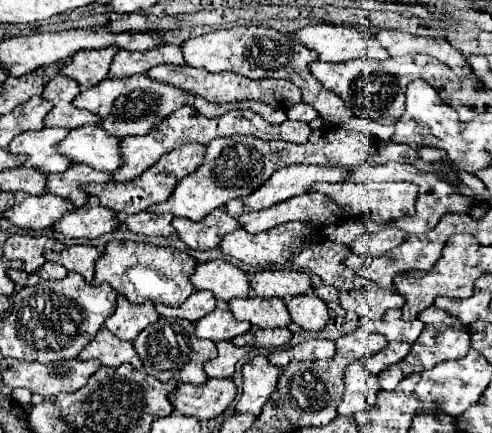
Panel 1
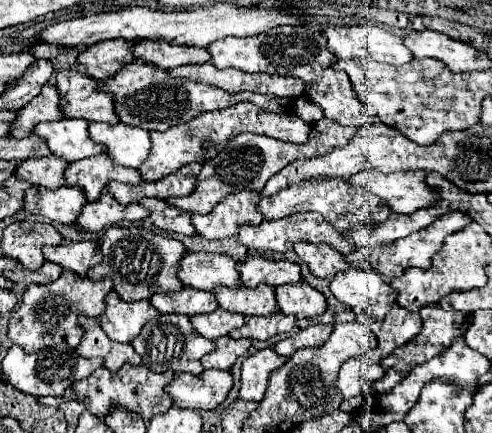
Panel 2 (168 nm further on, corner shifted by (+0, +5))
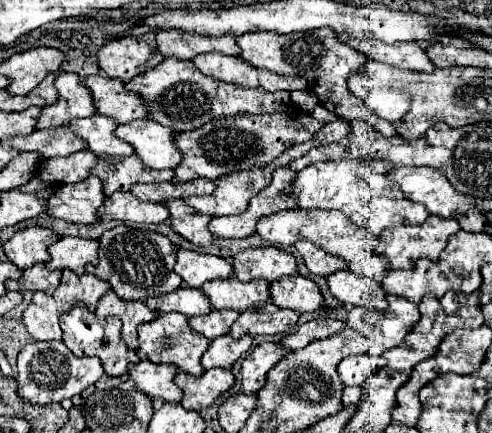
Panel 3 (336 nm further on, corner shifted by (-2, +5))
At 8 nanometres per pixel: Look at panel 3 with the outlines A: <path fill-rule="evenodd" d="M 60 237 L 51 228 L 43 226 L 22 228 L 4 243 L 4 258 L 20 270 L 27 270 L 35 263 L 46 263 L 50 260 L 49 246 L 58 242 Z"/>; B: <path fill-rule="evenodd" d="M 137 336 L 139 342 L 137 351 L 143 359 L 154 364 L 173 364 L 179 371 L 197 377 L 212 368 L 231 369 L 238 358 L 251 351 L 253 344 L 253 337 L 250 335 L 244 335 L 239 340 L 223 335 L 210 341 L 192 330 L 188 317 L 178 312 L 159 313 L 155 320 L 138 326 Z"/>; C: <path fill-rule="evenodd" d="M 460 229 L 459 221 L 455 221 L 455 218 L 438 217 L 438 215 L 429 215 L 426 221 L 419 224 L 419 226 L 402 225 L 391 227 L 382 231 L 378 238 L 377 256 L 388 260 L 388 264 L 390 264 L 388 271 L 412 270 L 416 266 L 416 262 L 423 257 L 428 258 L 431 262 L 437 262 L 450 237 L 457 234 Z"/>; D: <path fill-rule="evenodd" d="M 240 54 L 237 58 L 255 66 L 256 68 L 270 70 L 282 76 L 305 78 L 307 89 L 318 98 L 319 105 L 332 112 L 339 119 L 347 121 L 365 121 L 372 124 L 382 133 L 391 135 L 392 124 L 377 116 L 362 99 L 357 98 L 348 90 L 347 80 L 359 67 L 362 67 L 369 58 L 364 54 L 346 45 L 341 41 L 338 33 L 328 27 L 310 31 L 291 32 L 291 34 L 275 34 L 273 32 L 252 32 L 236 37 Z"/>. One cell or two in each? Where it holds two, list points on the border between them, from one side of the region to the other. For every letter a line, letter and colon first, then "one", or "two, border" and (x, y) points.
A: one
B: two, border (210, 341), (209, 346), (200, 358), (201, 365), (205, 370)
C: one
D: one

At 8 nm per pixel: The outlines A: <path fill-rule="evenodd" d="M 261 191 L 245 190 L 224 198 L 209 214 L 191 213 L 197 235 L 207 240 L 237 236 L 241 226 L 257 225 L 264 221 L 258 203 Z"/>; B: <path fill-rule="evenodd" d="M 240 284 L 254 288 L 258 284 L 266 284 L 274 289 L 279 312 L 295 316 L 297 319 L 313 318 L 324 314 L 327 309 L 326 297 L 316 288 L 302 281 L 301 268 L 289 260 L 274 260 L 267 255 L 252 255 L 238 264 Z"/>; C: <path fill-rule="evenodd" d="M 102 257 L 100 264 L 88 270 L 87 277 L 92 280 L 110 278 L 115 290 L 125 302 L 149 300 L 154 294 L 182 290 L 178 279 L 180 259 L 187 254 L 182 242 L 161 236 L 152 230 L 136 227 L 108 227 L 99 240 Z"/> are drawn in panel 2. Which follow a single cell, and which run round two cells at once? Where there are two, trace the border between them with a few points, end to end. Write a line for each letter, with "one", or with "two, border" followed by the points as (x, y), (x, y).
A: one
B: two, border (301, 281), (283, 283), (277, 285), (274, 289)
C: one

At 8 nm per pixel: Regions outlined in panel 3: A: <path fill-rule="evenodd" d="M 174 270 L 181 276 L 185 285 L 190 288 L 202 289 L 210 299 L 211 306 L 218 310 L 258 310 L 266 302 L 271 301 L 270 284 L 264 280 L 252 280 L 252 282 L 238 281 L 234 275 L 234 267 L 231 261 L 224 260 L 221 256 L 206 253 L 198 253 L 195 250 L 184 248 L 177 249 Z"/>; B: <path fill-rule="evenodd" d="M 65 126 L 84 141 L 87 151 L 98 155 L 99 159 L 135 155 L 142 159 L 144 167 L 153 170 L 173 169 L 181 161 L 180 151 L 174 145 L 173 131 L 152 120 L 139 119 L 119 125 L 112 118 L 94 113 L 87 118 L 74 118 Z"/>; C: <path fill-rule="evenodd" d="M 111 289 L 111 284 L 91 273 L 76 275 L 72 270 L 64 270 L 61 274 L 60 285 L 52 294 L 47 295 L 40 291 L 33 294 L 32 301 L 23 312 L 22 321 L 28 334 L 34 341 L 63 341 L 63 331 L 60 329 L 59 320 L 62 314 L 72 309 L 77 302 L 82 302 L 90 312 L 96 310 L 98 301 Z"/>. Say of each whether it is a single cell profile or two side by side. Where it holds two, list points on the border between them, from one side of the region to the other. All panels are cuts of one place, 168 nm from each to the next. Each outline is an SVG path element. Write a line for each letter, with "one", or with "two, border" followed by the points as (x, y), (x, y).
A: two, border (233, 275), (206, 281), (201, 288)
B: two, border (118, 124), (113, 133), (130, 145), (134, 154)
C: one

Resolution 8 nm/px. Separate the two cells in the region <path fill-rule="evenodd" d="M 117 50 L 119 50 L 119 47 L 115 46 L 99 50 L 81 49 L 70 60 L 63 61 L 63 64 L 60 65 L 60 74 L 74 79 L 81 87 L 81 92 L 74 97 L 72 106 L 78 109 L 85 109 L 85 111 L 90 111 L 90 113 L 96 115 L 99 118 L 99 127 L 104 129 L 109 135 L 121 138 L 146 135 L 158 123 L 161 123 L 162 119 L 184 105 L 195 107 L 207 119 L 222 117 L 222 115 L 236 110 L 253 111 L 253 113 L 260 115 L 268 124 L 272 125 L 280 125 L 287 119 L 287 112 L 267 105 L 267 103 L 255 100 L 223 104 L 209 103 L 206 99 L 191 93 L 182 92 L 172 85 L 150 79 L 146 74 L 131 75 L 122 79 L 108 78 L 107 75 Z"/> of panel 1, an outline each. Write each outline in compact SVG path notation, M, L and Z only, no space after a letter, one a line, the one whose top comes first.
M110 46L105 49L81 49L70 60L60 65L60 74L78 82L81 90L93 87L106 79L114 55L119 47Z
M146 74L131 75L122 79L112 79L106 76L106 79L103 79L103 81L100 81L93 87L81 90L72 101L73 107L85 109L85 111L90 111L90 113L96 115L99 118L99 127L104 129L105 132L121 138L146 135L158 123L161 123L162 119L168 117L173 111L184 105L195 107L207 119L222 117L222 115L236 110L249 110L263 117L268 124L280 125L286 121L288 116L287 112L282 111L282 109L276 109L271 105L267 105L267 103L255 100L223 104L209 103L206 99L191 93L182 92L172 85L150 79Z

